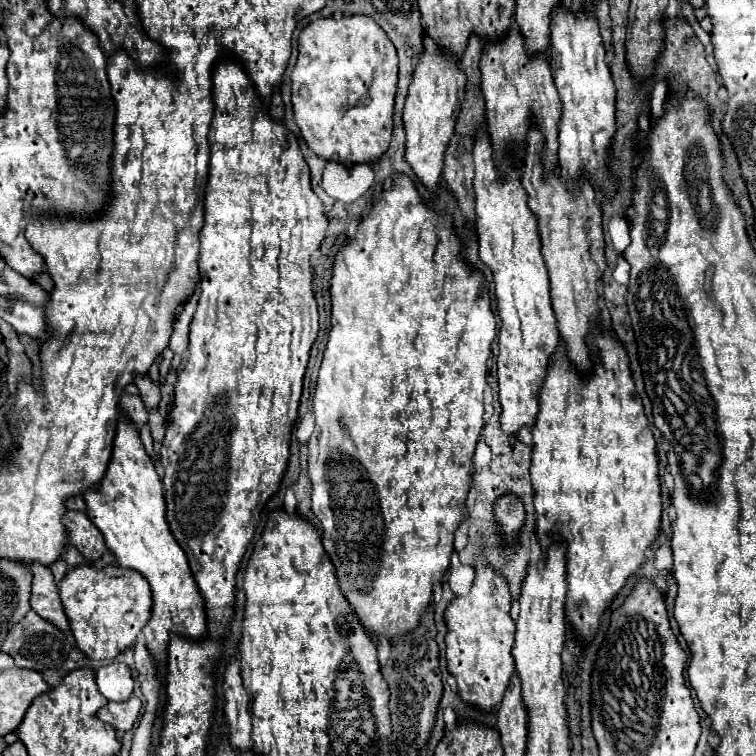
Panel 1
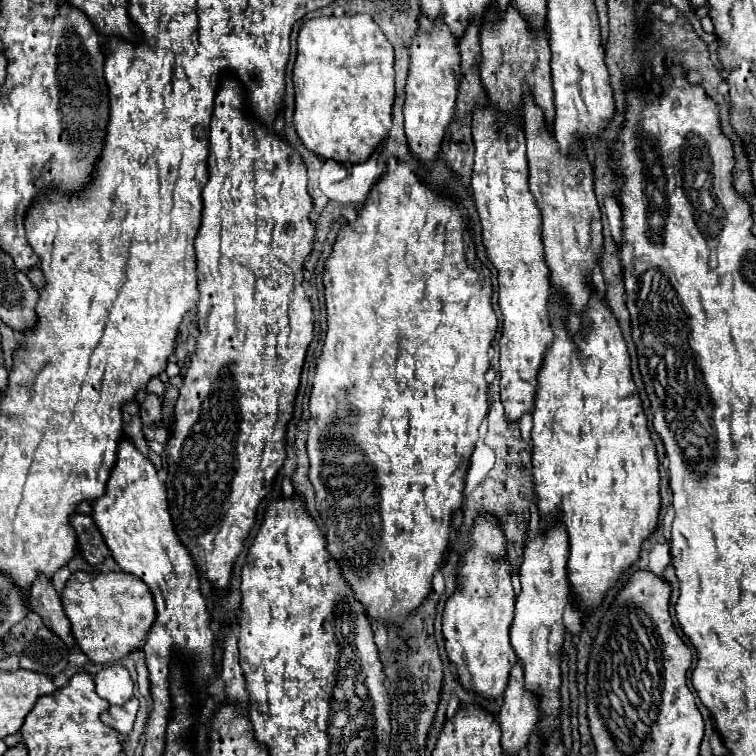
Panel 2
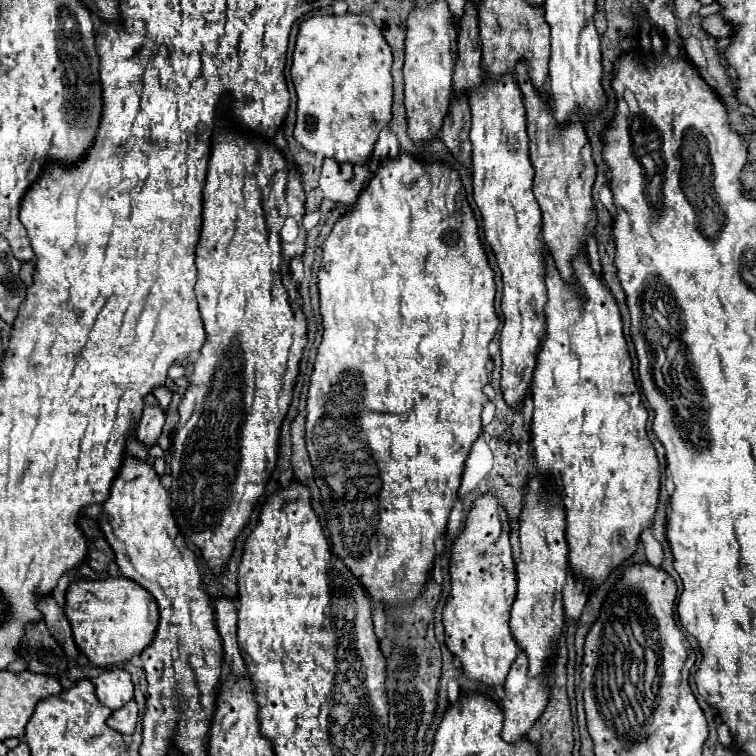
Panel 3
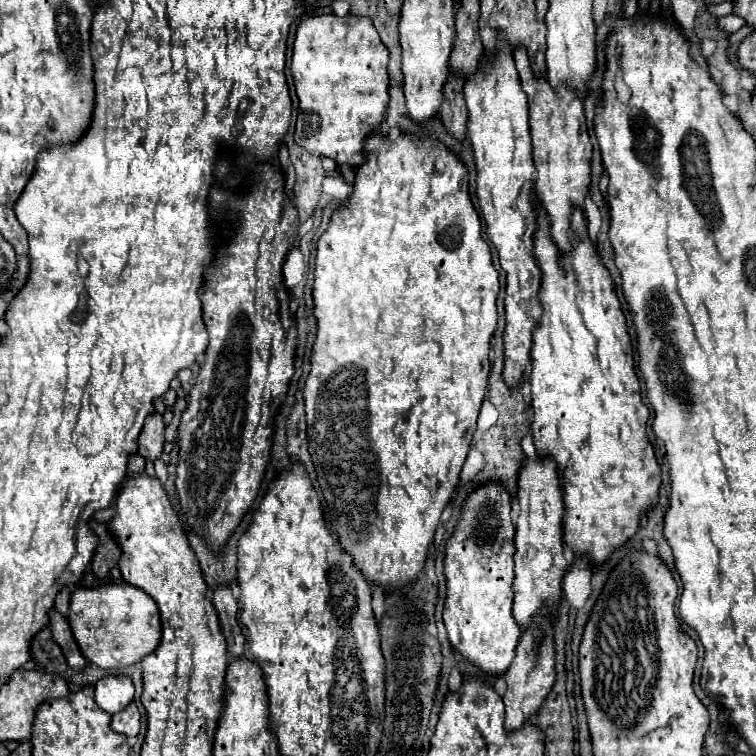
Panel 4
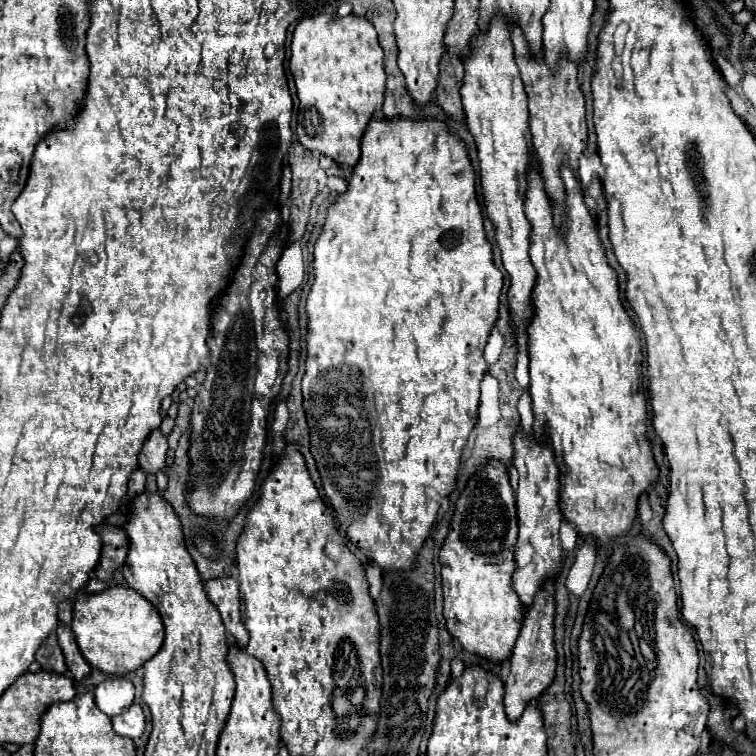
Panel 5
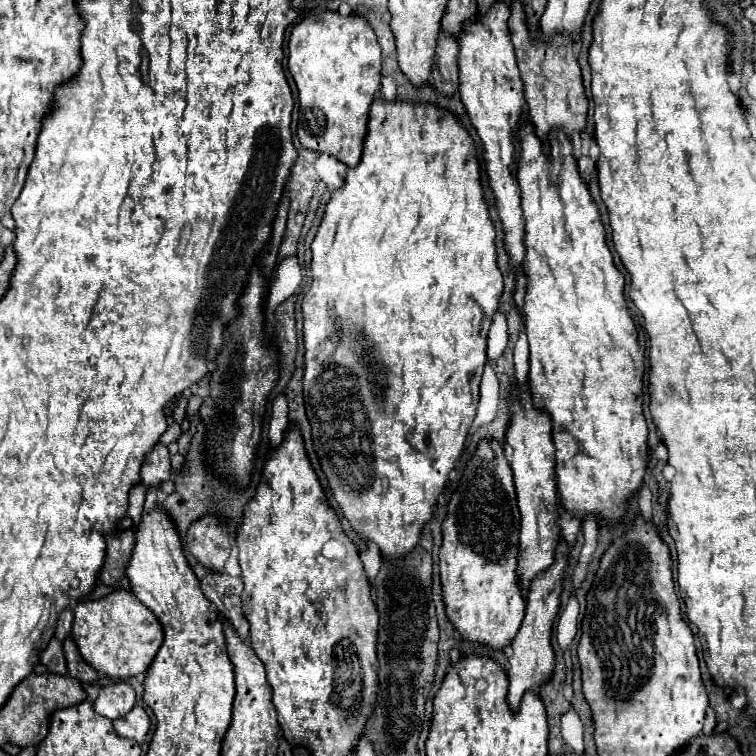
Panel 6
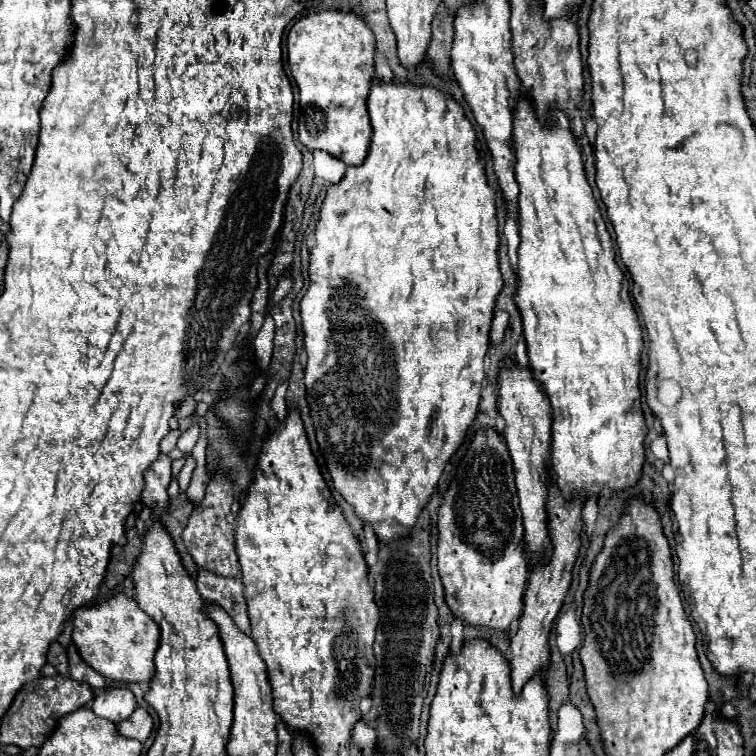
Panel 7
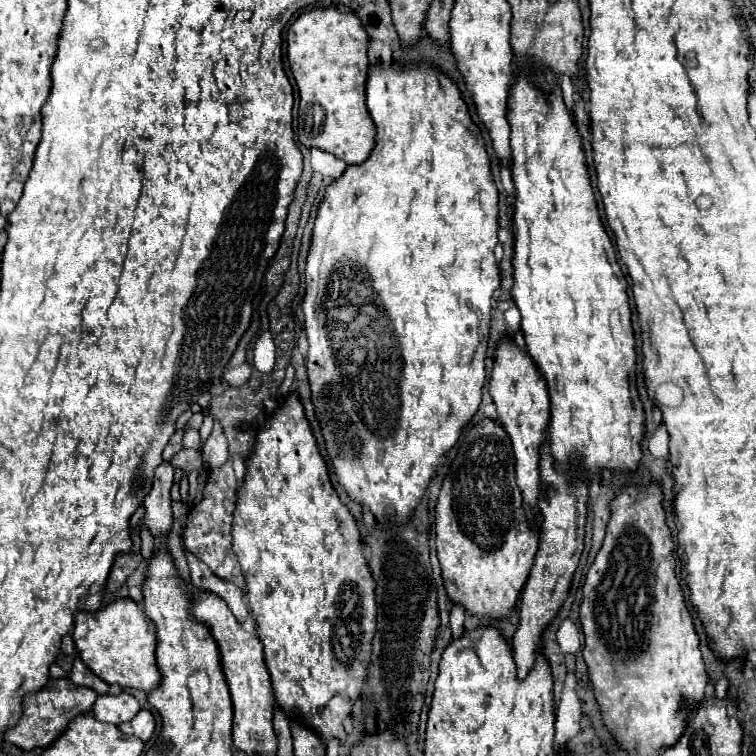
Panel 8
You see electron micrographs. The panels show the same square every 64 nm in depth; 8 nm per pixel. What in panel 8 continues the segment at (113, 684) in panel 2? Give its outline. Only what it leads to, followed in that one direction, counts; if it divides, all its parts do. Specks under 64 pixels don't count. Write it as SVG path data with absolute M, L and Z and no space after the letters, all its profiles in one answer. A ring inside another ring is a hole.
M128 692L102 694L102 696L98 696L98 700L92 706L92 714L100 722L110 722L116 726L132 720L132 716L136 716L138 710L140 710L138 700Z

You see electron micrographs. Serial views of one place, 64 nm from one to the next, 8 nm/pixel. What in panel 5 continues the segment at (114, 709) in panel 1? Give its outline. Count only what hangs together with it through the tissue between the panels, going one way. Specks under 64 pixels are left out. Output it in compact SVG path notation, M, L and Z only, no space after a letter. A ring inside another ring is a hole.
M132 704L124 714L118 714L112 718L112 726L114 726L114 732L120 736L126 736L132 740L140 738L144 732L144 726L146 726L142 708L138 704Z

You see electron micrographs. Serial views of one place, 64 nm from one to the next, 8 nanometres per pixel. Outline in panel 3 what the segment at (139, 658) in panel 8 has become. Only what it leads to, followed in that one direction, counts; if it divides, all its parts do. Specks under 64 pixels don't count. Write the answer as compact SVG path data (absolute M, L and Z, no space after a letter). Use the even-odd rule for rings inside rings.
M78 578L68 586L64 612L70 620L78 650L96 666L118 666L140 654L156 632L158 604L152 594L130 578L84 580Z

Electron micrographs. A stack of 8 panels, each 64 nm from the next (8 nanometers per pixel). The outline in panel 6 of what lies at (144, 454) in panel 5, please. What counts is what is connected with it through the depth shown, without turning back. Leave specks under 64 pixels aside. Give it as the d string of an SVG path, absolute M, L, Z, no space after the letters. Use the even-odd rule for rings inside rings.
M158 442L144 458L142 470L140 470L140 478L144 482L144 486L154 486L158 488L162 480L170 478L170 454L166 444Z

